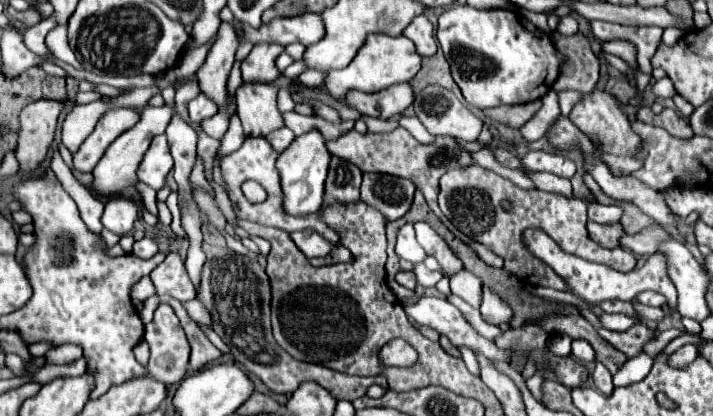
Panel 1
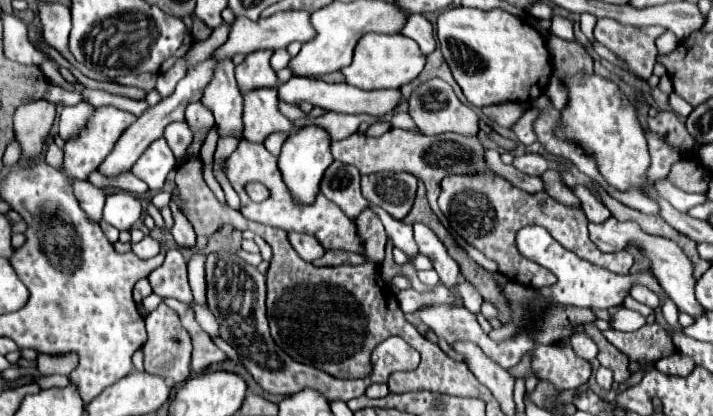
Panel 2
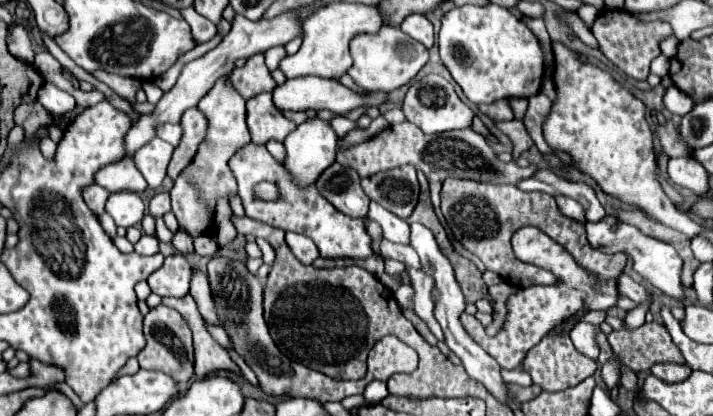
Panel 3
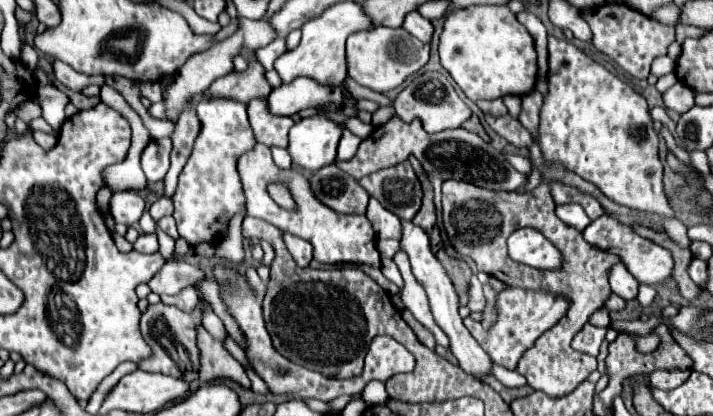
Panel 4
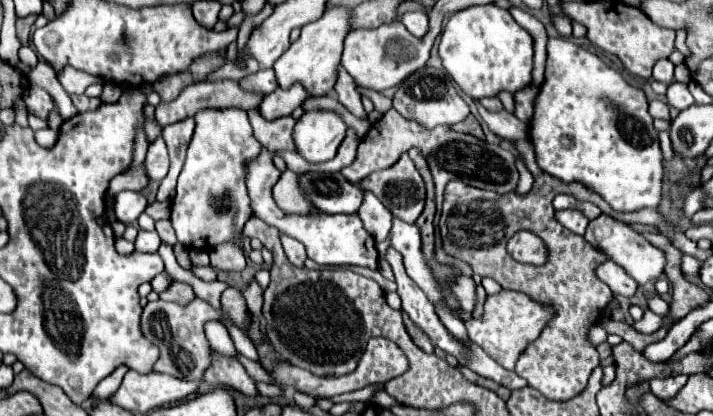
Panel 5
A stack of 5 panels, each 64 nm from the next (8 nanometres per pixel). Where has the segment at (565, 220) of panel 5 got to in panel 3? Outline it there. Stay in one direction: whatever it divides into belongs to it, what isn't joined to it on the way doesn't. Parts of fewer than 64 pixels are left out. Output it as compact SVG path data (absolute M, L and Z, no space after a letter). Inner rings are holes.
M556 196L556 202L558 202L558 208L564 216L572 218L574 222L578 224L586 224L586 216L584 216L584 208L572 200L572 198L566 198L566 196Z

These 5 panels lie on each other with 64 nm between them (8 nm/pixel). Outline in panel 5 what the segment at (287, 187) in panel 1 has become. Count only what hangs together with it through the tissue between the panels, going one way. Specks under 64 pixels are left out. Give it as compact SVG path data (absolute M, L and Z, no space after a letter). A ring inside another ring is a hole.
M310 110L294 126L294 142L298 154L310 162L326 162L336 156L338 146L346 138L346 122L334 110Z

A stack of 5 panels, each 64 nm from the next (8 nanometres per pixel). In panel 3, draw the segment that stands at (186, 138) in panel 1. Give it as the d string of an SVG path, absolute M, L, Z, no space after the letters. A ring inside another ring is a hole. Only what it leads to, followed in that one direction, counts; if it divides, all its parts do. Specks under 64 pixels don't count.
M158 124L156 126L156 136L170 142L172 146L178 146L180 142L180 126L178 124Z

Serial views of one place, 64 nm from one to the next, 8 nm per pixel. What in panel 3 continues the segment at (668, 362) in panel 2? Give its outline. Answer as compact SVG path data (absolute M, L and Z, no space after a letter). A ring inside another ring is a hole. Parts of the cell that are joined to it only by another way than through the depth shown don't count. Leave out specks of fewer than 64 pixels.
M656 364L652 366L652 374L668 384L674 382L684 382L690 376L690 366L688 364Z

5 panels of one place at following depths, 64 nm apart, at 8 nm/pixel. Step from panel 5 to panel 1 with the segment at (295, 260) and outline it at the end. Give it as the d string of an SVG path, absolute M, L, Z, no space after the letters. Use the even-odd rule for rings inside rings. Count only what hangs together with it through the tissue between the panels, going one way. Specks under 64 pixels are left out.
M302 230L302 232L292 232L290 238L294 240L294 244L300 248L300 252L310 260L310 258L322 258L326 256L332 246L316 232L312 230Z

